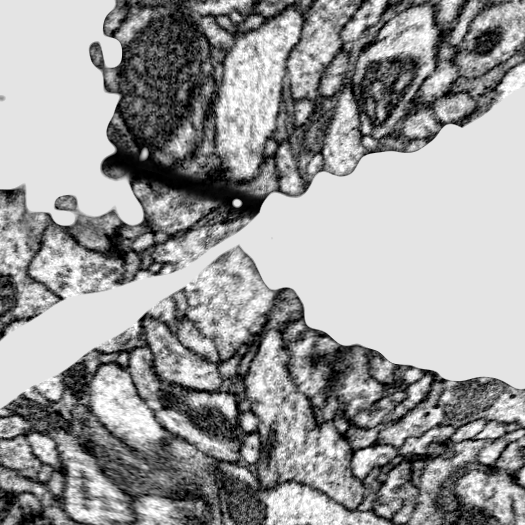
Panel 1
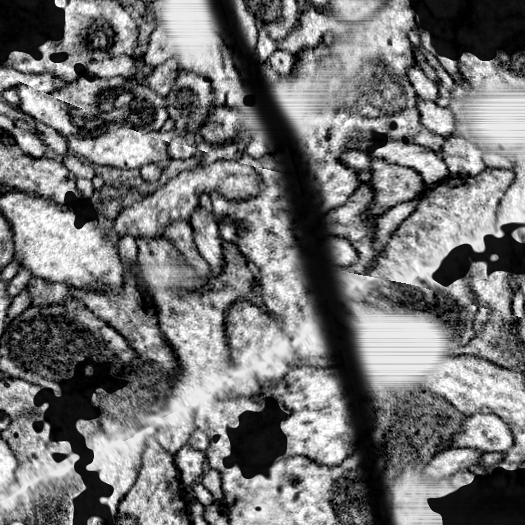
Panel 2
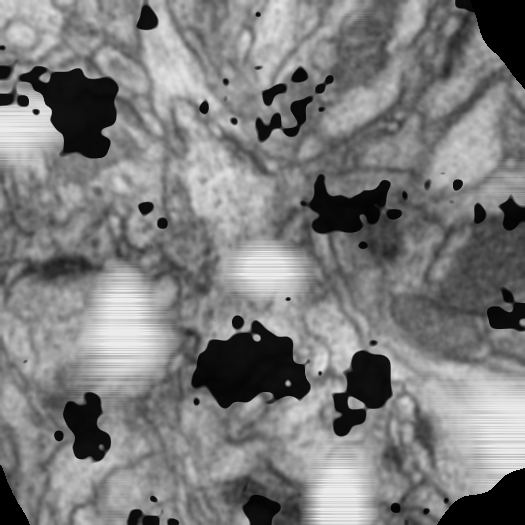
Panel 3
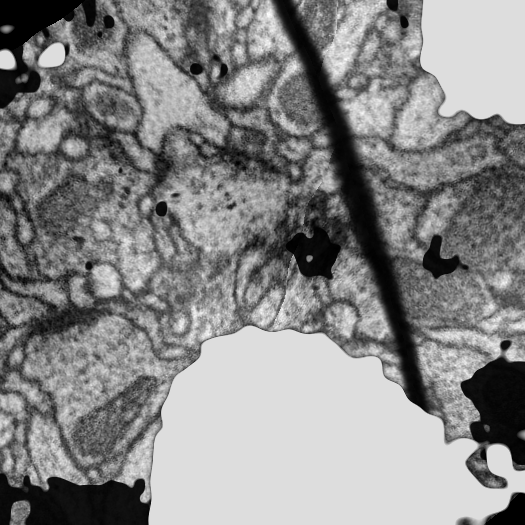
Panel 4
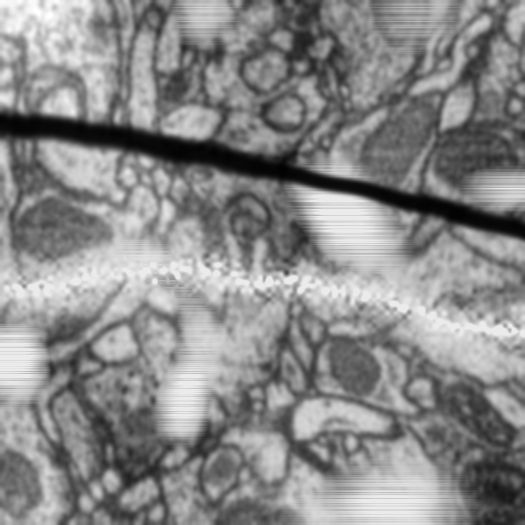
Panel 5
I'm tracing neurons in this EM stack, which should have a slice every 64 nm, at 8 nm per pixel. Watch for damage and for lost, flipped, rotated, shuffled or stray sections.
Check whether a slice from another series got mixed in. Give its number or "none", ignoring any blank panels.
none

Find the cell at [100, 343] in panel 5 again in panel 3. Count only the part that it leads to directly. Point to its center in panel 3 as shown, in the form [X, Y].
[113, 220]

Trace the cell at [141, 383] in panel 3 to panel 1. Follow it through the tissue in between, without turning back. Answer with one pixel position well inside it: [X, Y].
[249, 447]

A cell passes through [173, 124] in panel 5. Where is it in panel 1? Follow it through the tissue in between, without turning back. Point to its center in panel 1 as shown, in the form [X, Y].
[113, 399]

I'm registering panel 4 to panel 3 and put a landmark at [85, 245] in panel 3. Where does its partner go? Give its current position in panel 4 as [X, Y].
[85, 295]

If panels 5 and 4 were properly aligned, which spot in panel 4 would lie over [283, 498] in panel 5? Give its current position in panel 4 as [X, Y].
[147, 39]

